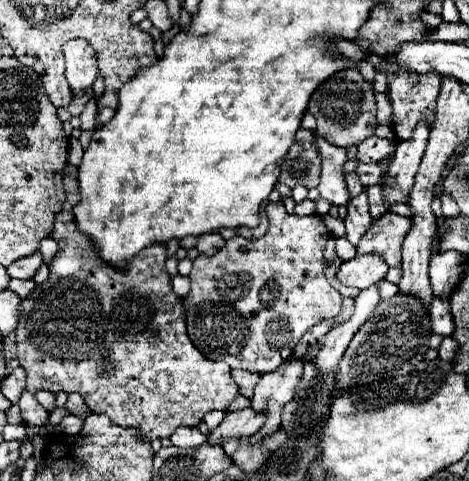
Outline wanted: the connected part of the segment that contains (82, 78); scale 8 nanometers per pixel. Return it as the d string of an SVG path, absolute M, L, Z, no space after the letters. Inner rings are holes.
M73 39L63 45L65 53L65 75L73 93L89 89L97 77L97 59L93 47L85 39Z

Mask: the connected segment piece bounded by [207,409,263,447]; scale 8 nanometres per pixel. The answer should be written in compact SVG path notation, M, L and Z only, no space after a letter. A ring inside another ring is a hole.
M251 409L225 413L225 419L221 421L221 425L209 431L207 443L223 447L225 441L229 439L239 439L241 435L243 437L253 435L259 429L259 423L263 423L263 415L255 415L255 411Z

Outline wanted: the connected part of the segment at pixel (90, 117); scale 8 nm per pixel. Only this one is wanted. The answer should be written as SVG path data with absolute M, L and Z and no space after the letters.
M92 97L87 101L83 113L79 115L79 119L81 119L81 129L83 129L83 131L93 131L93 129L95 129L95 111L97 111L97 101Z

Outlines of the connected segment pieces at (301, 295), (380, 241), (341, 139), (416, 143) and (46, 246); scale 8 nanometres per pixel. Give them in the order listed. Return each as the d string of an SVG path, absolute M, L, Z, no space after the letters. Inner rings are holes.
M277 203L277 205L269 205L269 229L267 233L261 237L261 239L237 239L237 241L231 241L229 245L225 245L225 249L221 249L219 253L215 253L213 257L207 257L207 255L199 255L195 261L193 261L193 269L189 273L189 279L191 279L191 291L187 297L183 297L183 309L185 309L185 317L187 317L187 333L191 337L191 341L195 343L195 347L207 357L207 359L213 359L213 361L225 361L231 369L247 369L247 371L261 371L261 373L269 373L269 371L275 371L295 349L295 345L301 341L301 337L305 335L307 329L311 329L313 325L317 325L319 321L325 321L325 319L333 319L339 315L341 311L341 293L333 289L333 285L327 281L325 277L325 269L327 269L327 261L323 259L323 249L325 249L325 243L327 239L331 237L329 229L325 227L323 219L319 215L309 215L309 217L297 217L297 215L287 215L283 205Z
M385 213L377 221L373 221L369 231L361 237L357 245L357 255L375 253L383 257L383 261L389 267L399 267L401 265L401 243L409 227L411 227L409 217Z
M343 69L333 73L313 91L307 107L307 111L317 119L317 133L337 147L357 145L371 133L375 133L377 127L375 109L377 107L373 99L373 89L357 69Z
M419 121L413 129L413 137L407 141L399 141L397 149L393 153L393 161L389 165L391 183L383 183L385 193L385 207L389 209L393 203L407 203L415 173L419 169L425 145L427 145L427 121Z
M47 237L47 239L43 239L43 241L41 241L39 251L41 251L41 255L43 255L43 261L45 261L45 263L49 263L49 261L53 259L55 251L57 251L57 243L55 243L51 237Z

